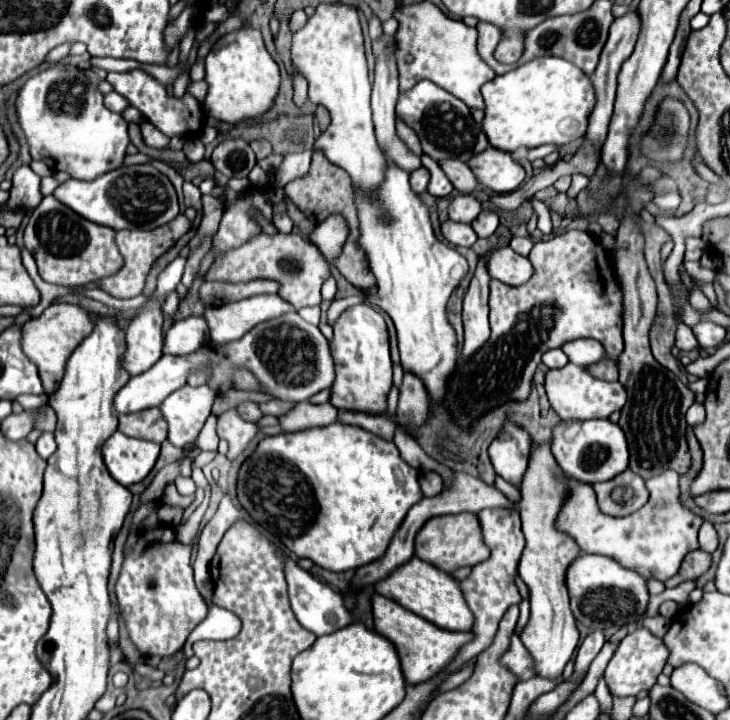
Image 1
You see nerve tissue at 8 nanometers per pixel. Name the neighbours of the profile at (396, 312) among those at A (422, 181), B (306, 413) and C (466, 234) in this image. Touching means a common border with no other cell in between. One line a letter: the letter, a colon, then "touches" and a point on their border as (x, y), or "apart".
A: touches (412, 188)
B: apart
C: touches (452, 245)

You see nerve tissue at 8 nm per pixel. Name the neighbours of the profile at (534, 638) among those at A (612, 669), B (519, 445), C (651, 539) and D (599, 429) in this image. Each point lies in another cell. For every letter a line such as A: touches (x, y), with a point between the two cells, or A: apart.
A: apart
B: touches (526, 470)
C: touches (560, 515)
D: touches (556, 459)

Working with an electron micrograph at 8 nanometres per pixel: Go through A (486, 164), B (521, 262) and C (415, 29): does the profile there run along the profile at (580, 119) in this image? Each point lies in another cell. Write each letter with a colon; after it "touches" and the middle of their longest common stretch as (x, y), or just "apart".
A: touches (500, 148)
B: apart
C: touches (481, 92)

